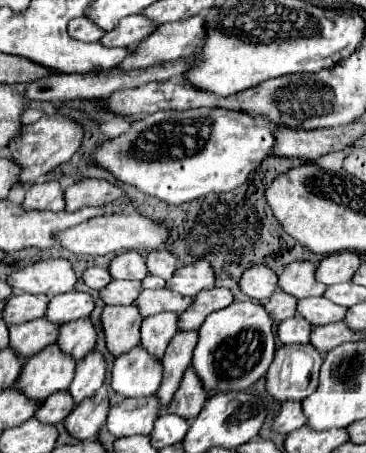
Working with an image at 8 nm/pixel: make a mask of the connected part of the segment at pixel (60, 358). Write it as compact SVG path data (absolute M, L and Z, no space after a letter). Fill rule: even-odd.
M54 343L26 361L16 387L26 395L44 401L48 395L68 389L74 379L74 369L76 361L72 355L64 353Z

